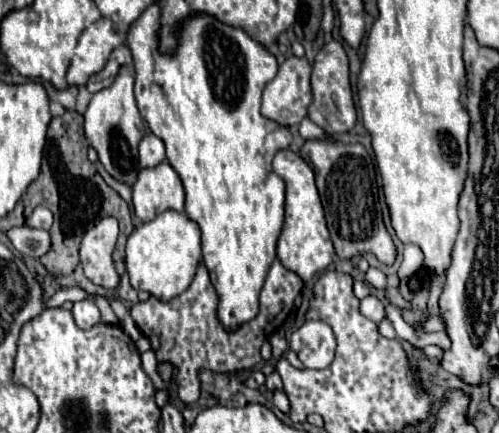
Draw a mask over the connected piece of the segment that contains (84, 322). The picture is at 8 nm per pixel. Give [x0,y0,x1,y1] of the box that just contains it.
[71,299,101,329]

